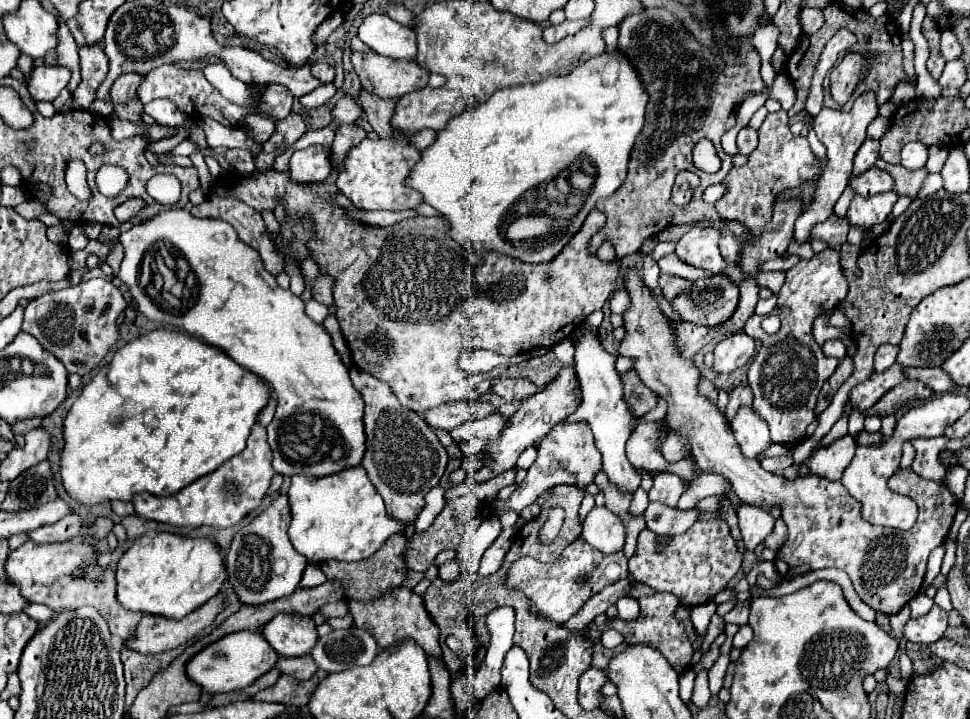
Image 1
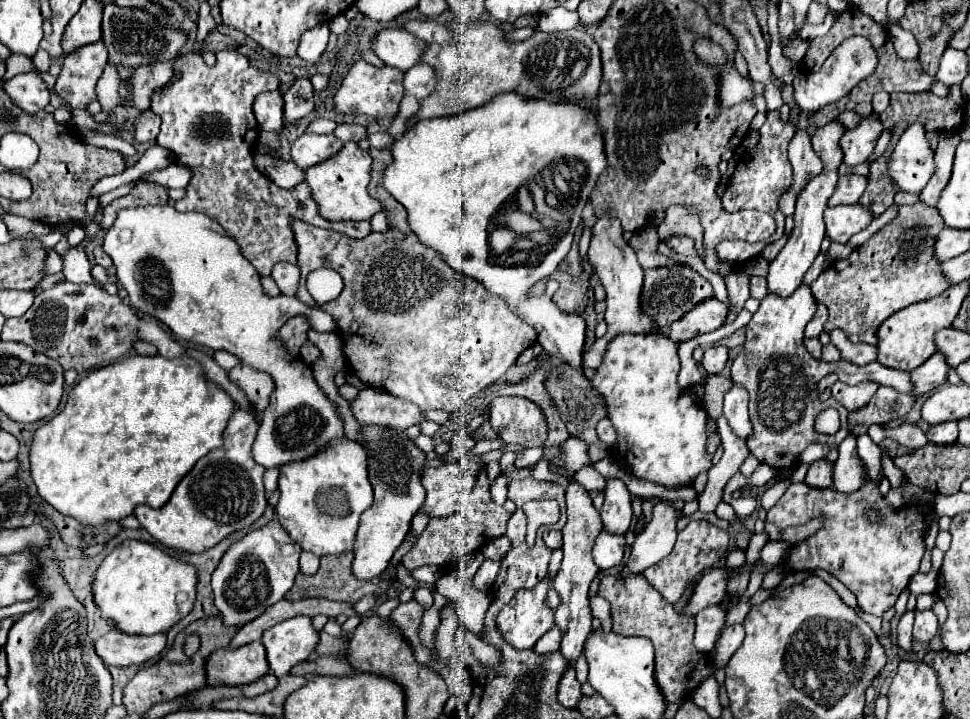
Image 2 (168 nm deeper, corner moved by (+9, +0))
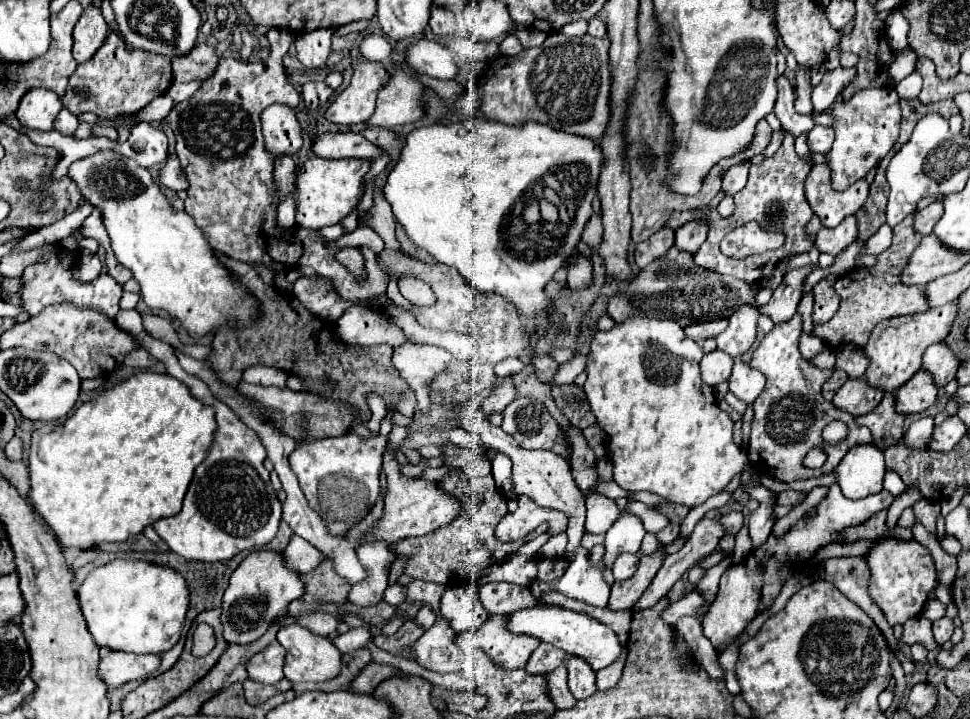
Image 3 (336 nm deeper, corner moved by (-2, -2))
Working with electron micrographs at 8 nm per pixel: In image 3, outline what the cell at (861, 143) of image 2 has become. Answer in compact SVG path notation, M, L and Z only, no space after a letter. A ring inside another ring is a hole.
M866 88L856 92L850 100L838 100L832 106L836 140L826 154L830 180L834 190L846 190L856 180L864 178L878 162L892 150L900 132L900 104L894 88Z

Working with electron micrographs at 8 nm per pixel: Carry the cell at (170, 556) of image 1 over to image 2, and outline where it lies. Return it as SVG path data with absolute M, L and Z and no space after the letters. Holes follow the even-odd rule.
M125 540L119 546L113 548L111 554L105 556L101 566L97 568L97 574L93 578L93 592L95 592L95 604L101 608L101 616L107 620L113 620L115 626L127 634L157 634L169 630L175 622L185 618L195 602L195 568L191 564L181 562L175 556L165 554L157 544L141 542L141 540Z

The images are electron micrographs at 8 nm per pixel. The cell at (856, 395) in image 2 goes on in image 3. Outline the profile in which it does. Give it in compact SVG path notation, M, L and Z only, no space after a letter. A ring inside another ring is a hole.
M864 378L846 380L840 386L840 390L834 394L832 404L840 410L846 410L852 416L862 416L862 414L874 410L880 404L884 392L878 388L866 386L866 384L868 382L864 382Z

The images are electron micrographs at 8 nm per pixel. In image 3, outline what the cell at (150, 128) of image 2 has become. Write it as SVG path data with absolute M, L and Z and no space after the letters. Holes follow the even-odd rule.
M140 122L132 128L130 138L118 146L118 152L132 158L144 168L152 168L166 162L168 138L162 130L152 128L148 122Z

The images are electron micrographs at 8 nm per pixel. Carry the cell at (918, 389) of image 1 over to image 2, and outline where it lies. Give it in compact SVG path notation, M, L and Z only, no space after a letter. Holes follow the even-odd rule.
M879 386L871 402L857 412L849 414L849 430L853 436L865 434L871 424L889 424L895 418L903 418L915 404L913 394L903 394L889 386Z

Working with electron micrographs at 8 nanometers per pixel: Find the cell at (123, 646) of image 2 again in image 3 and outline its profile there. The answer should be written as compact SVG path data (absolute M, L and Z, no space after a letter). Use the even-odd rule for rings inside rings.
M108 652L98 666L98 678L106 682L108 688L118 688L132 680L144 680L160 666L160 656L156 654L120 654Z

